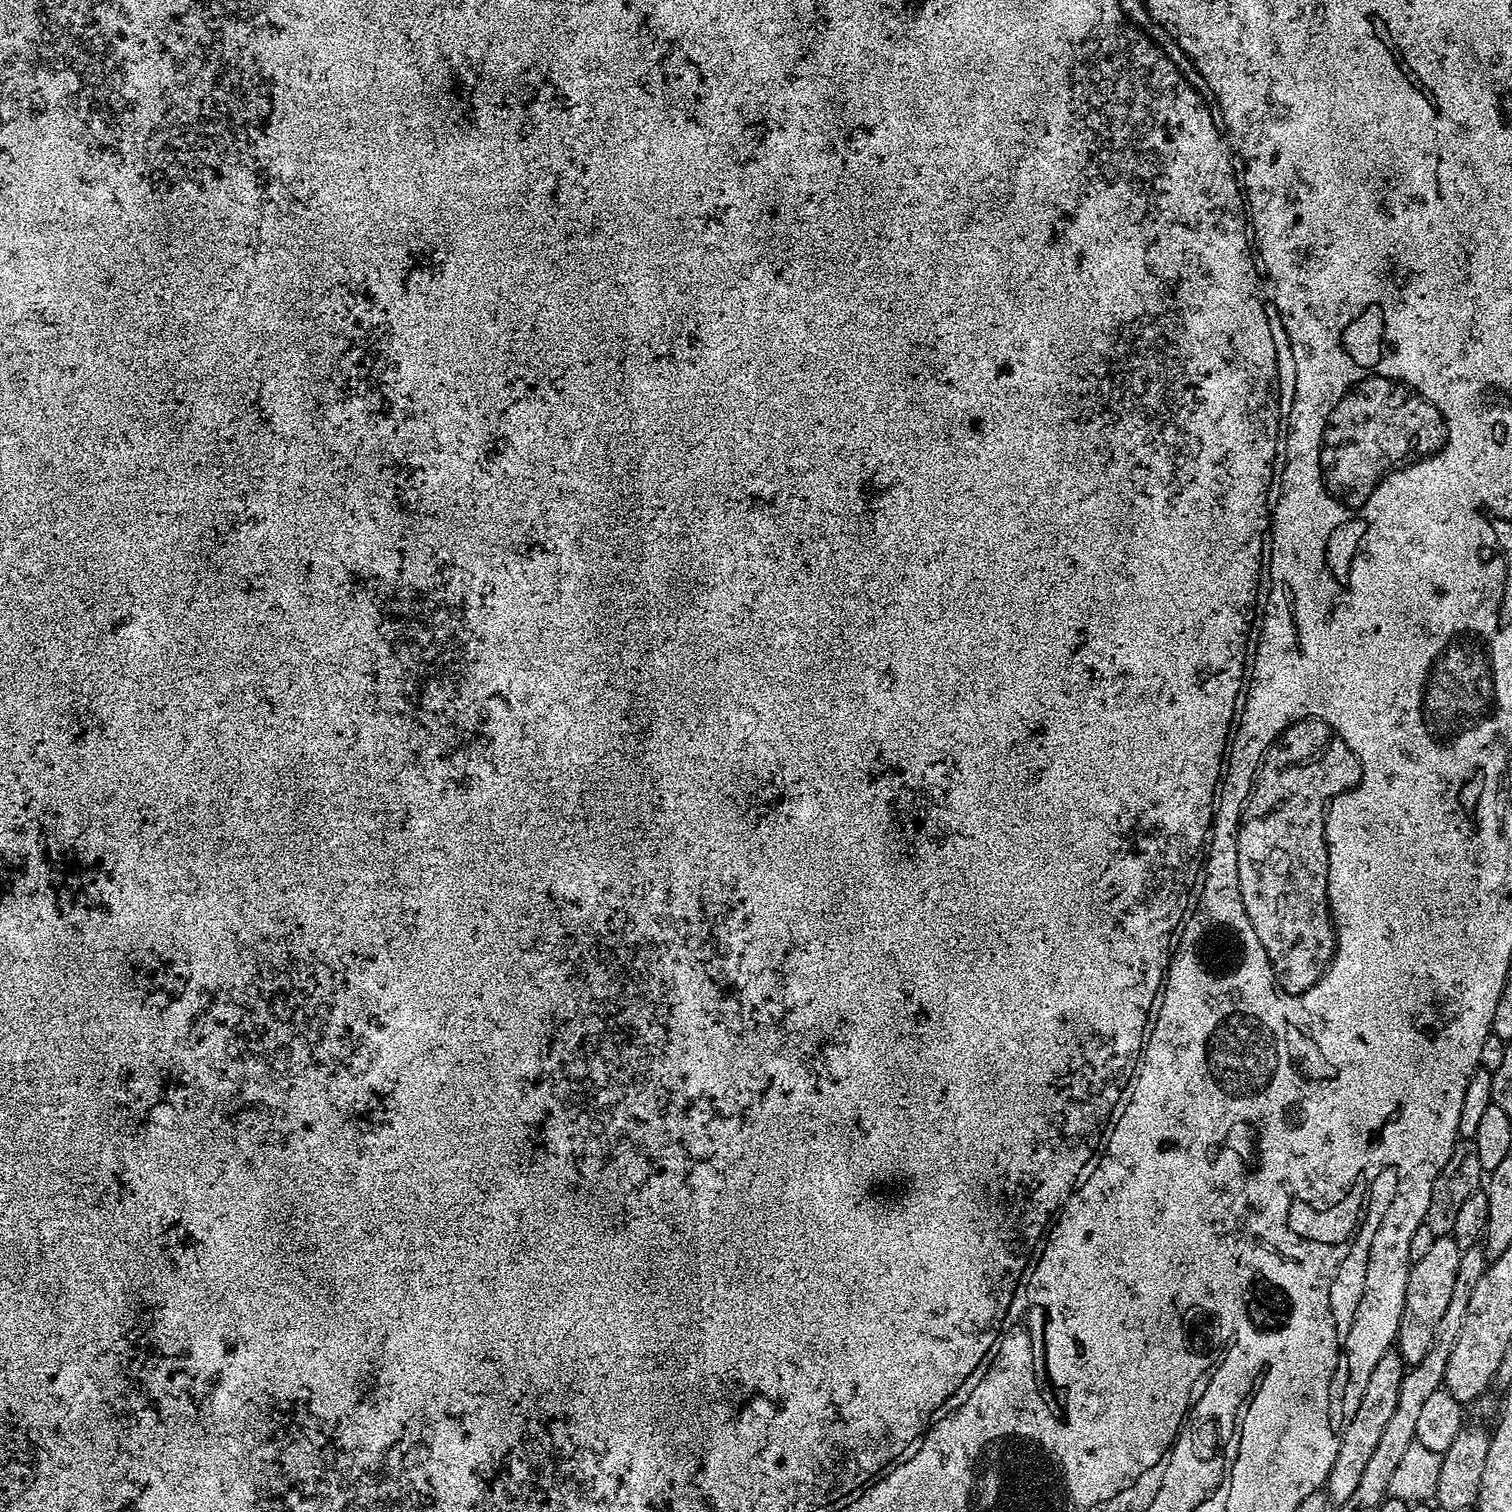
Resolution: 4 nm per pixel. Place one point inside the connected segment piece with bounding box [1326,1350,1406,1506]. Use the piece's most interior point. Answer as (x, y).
(1361, 1436)

